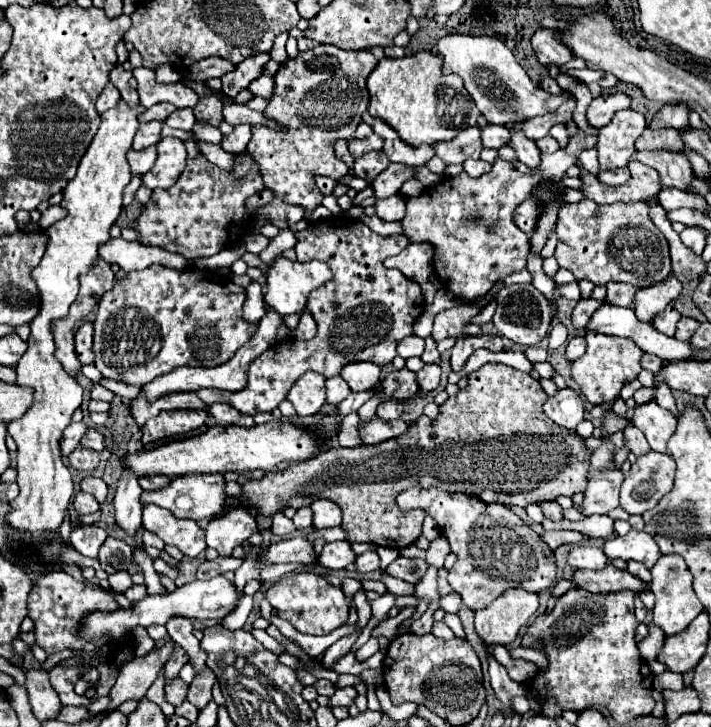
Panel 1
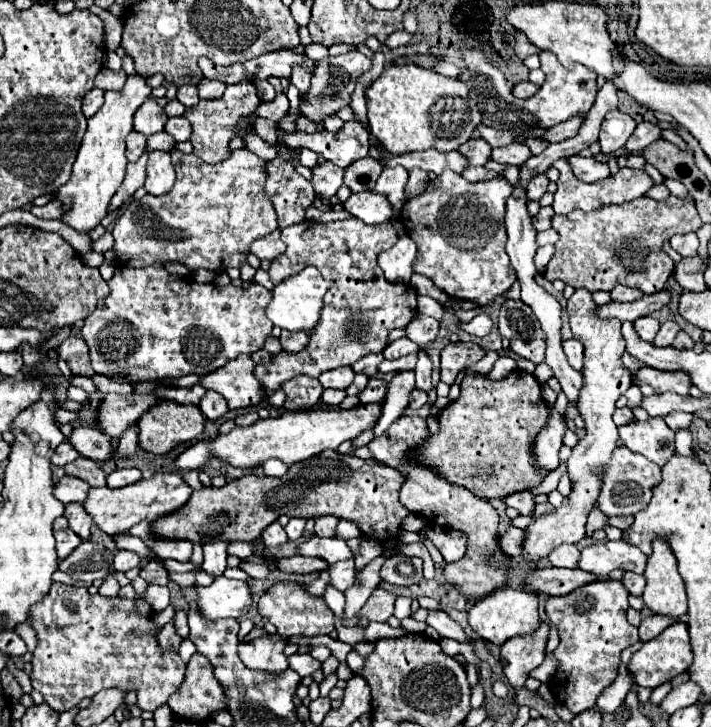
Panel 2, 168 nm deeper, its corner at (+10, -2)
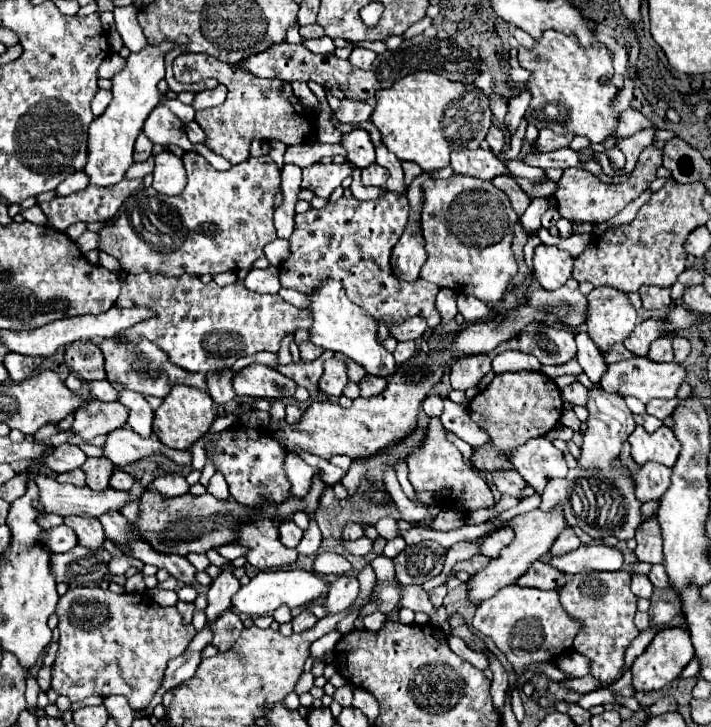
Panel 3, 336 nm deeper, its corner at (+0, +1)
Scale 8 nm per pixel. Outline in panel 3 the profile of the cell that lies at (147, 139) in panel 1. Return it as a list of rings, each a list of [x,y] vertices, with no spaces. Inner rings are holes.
[[[139,134],[137,142],[135,142],[133,160],[135,160],[135,162],[145,162],[145,160],[151,156],[151,148],[153,148],[153,144],[149,142],[149,138],[147,138],[145,134]]]

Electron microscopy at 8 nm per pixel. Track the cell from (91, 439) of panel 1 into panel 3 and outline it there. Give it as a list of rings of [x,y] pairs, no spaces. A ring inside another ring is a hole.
[[[61,444],[53,450],[51,456],[45,458],[45,466],[51,468],[53,472],[61,474],[61,472],[71,472],[71,470],[79,468],[85,460],[87,460],[87,456],[83,454],[83,450],[79,446]]]

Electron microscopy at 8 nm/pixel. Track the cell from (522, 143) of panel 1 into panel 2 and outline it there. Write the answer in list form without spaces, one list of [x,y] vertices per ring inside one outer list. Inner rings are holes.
[[[539,173],[537,177],[533,177],[533,181],[529,181],[529,187],[527,187],[527,197],[529,199],[535,199],[539,201],[541,195],[547,191],[547,185],[549,185],[549,179],[545,173]]]

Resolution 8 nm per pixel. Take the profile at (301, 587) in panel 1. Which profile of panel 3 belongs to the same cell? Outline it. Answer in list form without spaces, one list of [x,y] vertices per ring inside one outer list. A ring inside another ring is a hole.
[[[303,610],[297,618],[291,620],[291,624],[293,624],[293,632],[305,632],[305,630],[309,630],[315,622],[317,622],[317,618],[315,618],[309,610]]]

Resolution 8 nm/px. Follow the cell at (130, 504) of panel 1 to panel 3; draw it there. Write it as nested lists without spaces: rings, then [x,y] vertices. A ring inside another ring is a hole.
[[[121,390],[119,392],[119,398],[121,398],[121,404],[127,406],[127,410],[129,410],[127,426],[131,430],[135,430],[139,436],[149,438],[153,434],[153,430],[151,430],[151,424],[153,424],[153,408],[145,400],[145,396],[139,394],[139,392]]]

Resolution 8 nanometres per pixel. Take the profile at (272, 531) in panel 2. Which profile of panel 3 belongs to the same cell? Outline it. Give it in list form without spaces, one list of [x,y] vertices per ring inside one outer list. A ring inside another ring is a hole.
[[[287,520],[279,526],[279,536],[281,536],[281,542],[287,546],[287,548],[297,548],[297,544],[301,542],[303,538],[303,530],[293,522],[293,520]]]

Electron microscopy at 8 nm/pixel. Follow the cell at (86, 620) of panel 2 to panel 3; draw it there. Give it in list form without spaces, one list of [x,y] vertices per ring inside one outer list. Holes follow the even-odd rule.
[[[99,586],[67,590],[67,594],[59,598],[55,612],[59,616],[61,638],[59,652],[53,664],[51,686],[59,694],[69,696],[71,702],[79,702],[89,696],[107,698],[113,694],[121,694],[129,700],[133,710],[143,710],[161,686],[167,662],[175,656],[181,656],[191,638],[197,634],[193,626],[187,626],[183,622],[183,616],[175,606],[161,608],[153,600],[149,602],[143,594],[113,594],[111,590],[101,590]]]

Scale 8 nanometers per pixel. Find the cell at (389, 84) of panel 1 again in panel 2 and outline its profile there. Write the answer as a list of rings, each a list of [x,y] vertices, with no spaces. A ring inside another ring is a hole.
[[[387,63],[381,77],[365,89],[369,131],[391,155],[427,151],[431,147],[455,151],[481,123],[481,113],[467,93],[469,87],[463,81],[439,75],[433,69]]]

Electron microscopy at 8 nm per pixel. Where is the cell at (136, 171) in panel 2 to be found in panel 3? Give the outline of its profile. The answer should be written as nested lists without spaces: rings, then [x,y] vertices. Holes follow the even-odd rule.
[[[123,180],[117,182],[115,186],[87,186],[81,192],[69,194],[69,196],[57,196],[49,202],[39,202],[39,208],[43,210],[43,214],[47,216],[47,224],[59,232],[63,232],[65,228],[69,228],[75,222],[107,222],[115,216],[115,212],[119,210],[119,206],[125,202],[125,198],[129,198],[137,188],[141,188],[141,180]]]

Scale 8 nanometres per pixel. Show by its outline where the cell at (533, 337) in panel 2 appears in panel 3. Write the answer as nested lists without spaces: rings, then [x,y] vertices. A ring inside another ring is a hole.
[[[531,322],[529,332],[519,334],[517,342],[521,346],[521,352],[533,354],[541,364],[561,366],[567,364],[577,354],[575,338],[571,332],[541,326],[537,322]]]

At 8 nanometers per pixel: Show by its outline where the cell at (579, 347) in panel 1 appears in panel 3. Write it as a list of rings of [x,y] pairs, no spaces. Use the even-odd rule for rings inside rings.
[[[579,332],[575,336],[577,342],[577,362],[581,364],[583,372],[589,376],[589,380],[593,384],[599,384],[599,378],[607,372],[607,364],[599,352],[599,348],[595,346],[595,342],[591,342],[587,332]]]

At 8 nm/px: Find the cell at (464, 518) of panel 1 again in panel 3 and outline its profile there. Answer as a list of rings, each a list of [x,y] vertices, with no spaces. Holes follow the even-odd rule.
[[[431,418],[425,444],[409,458],[409,482],[417,492],[449,488],[453,492],[451,502],[455,502],[455,506],[461,512],[475,512],[477,508],[489,508],[495,504],[495,498],[487,482],[479,476],[479,472],[469,462],[463,460],[457,446],[447,440],[447,430],[443,428],[439,418]]]

